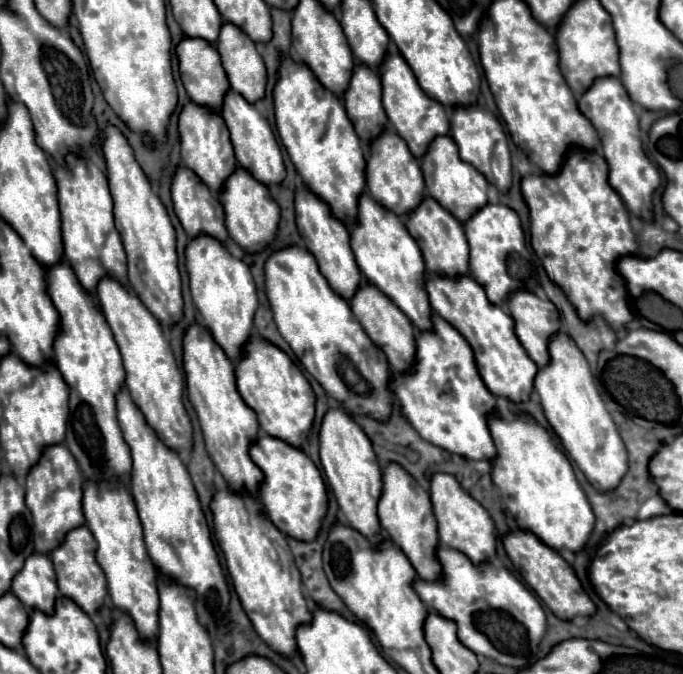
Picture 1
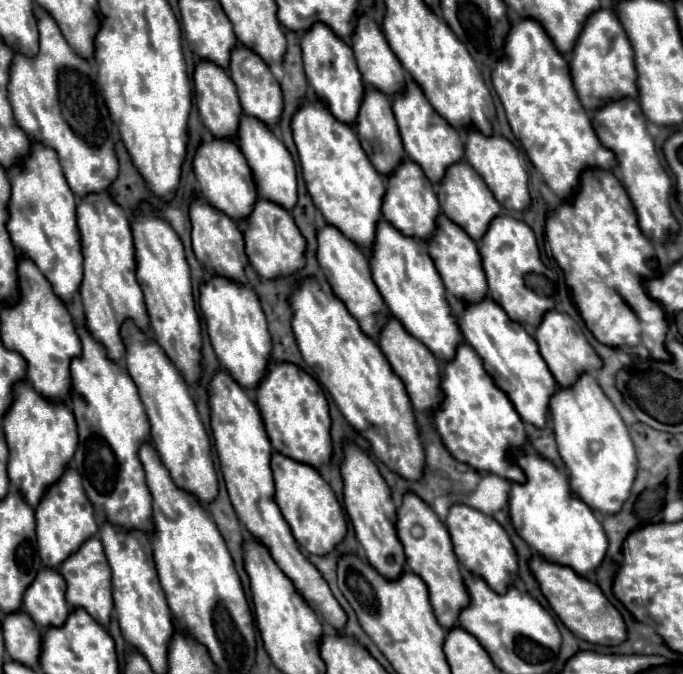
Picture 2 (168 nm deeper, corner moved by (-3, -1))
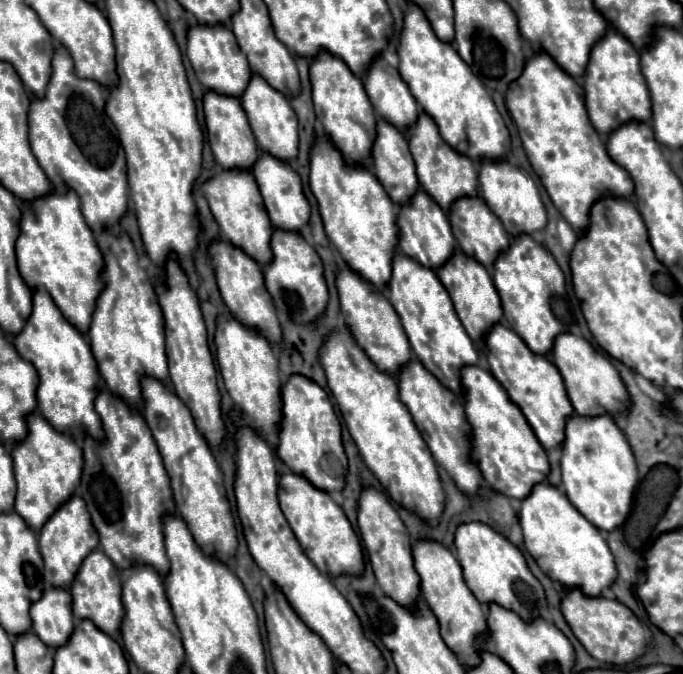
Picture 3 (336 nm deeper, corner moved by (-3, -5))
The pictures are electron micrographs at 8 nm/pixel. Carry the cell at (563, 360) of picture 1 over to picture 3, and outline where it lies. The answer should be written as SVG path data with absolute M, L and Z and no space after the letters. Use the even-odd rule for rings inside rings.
M608 413L594 417L570 415L562 441L562 489L570 503L592 525L612 531L626 521L636 483L638 469L634 453L614 419Z

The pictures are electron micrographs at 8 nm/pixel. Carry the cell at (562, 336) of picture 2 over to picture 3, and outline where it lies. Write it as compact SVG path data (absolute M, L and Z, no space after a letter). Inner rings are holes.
M560 333L554 339L550 357L552 357L552 363L558 367L562 379L564 379L570 403L578 415L600 415L600 413L612 415L614 409L626 413L628 391L626 391L618 371L584 337L578 337L572 333Z

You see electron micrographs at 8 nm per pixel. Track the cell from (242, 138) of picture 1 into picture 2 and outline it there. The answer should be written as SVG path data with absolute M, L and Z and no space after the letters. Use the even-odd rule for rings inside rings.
M242 115L240 129L238 129L238 147L244 153L250 169L252 169L252 177L258 187L258 197L272 201L272 203L280 205L282 209L290 211L298 201L298 197L296 197L298 185L296 185L296 165L294 165L292 155L284 147L284 143L278 141L276 135L266 125L260 125L260 121L256 121L254 117Z

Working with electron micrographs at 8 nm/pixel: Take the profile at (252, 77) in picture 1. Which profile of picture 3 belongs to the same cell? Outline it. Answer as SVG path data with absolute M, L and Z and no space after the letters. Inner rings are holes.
M252 73L248 87L240 97L240 103L248 117L258 147L282 161L294 159L298 153L298 121L296 121L296 113L290 107L290 101L280 91L270 87L268 81L264 81L258 73Z

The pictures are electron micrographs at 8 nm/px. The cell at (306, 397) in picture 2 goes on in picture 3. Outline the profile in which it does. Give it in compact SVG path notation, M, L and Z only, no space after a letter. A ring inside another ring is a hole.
M290 375L288 383L282 385L282 419L278 423L278 449L276 455L290 467L290 471L306 477L312 485L316 485L322 491L340 491L344 487L346 477L346 455L342 447L340 437L340 421L334 413L334 407L322 387L318 387L312 379L306 379L304 375Z

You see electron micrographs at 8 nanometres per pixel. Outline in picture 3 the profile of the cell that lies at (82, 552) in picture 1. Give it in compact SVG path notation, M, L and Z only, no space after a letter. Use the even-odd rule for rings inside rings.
M94 549L80 565L72 585L70 585L70 593L72 593L72 611L78 619L90 619L98 629L102 629L104 633L114 633L120 623L122 623L122 615L124 615L124 607L122 607L122 585L120 585L120 575L118 569L114 567L114 563L108 559L108 555L102 549Z

